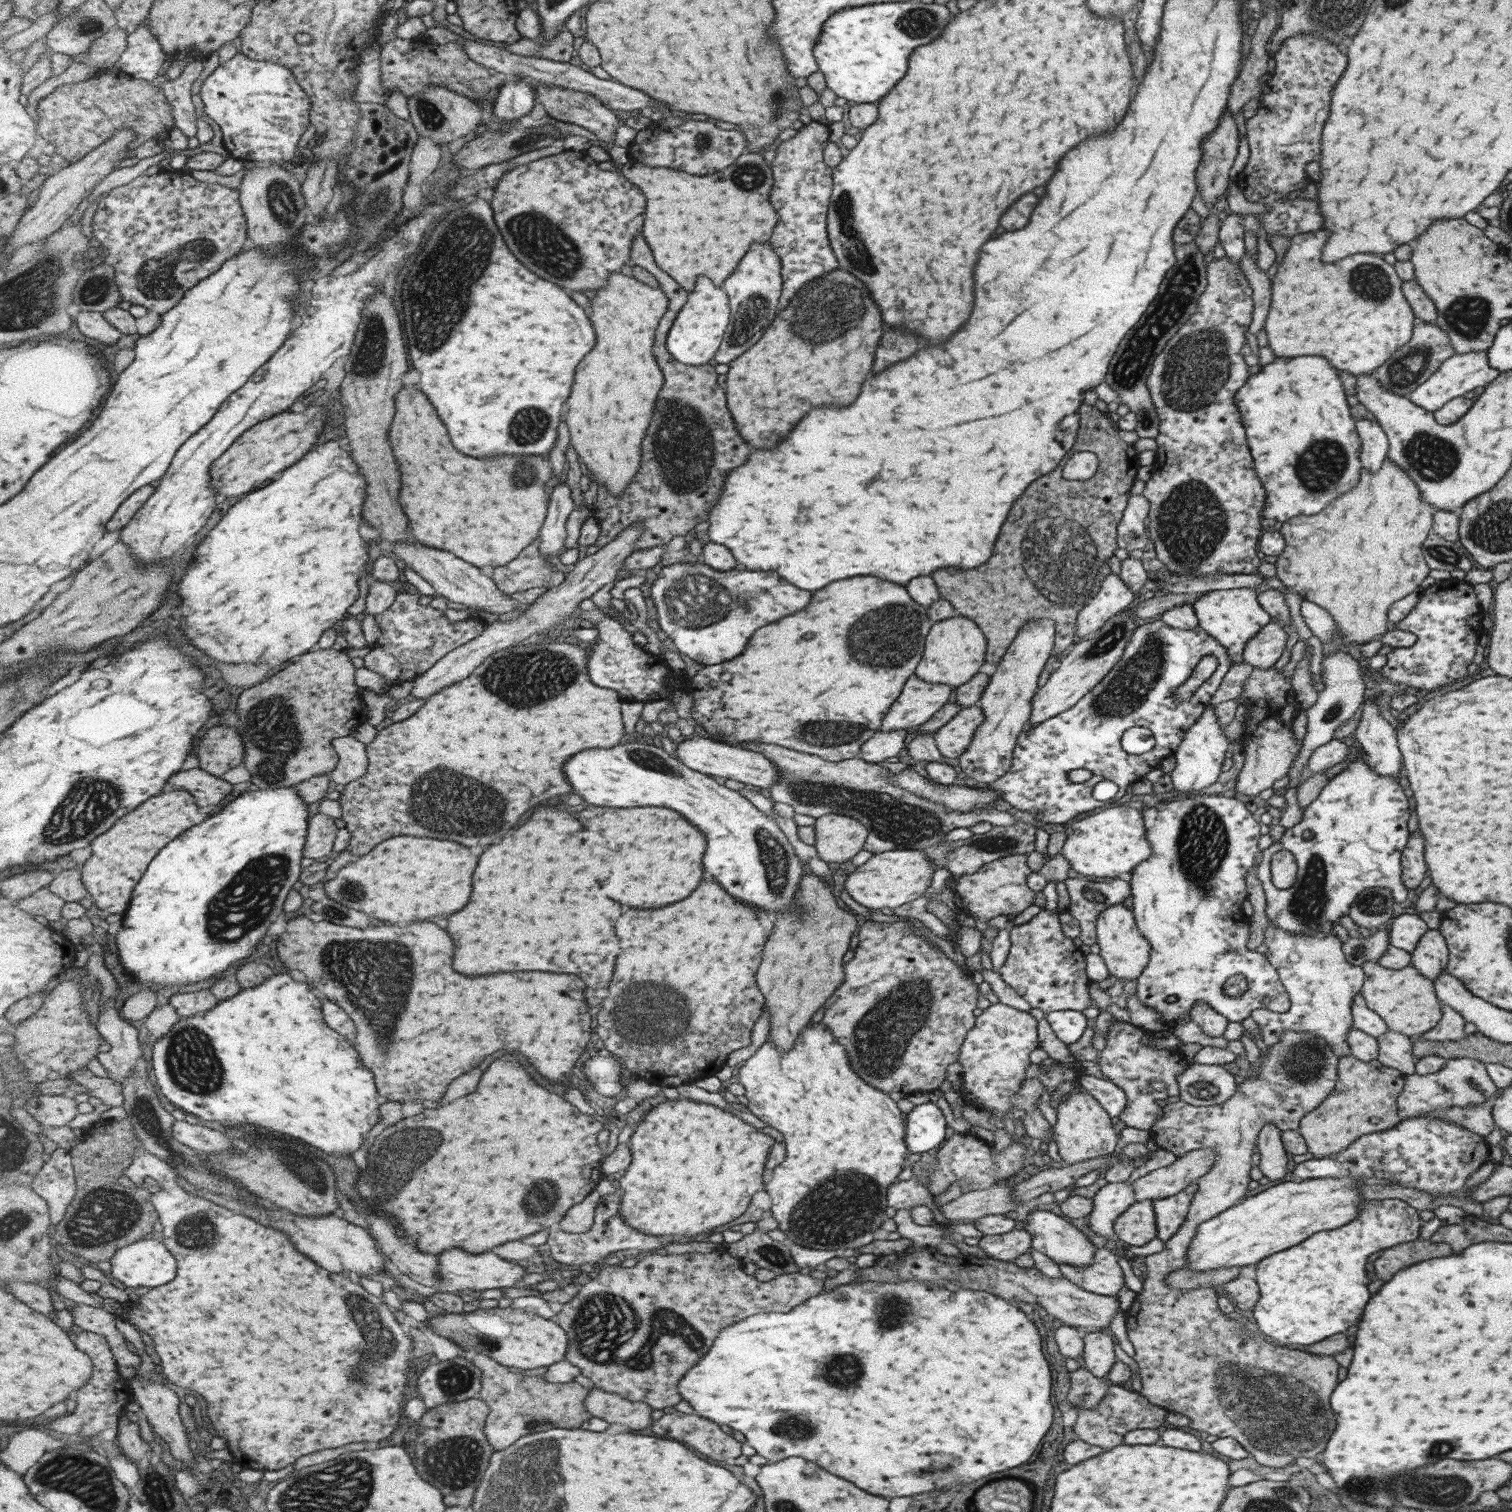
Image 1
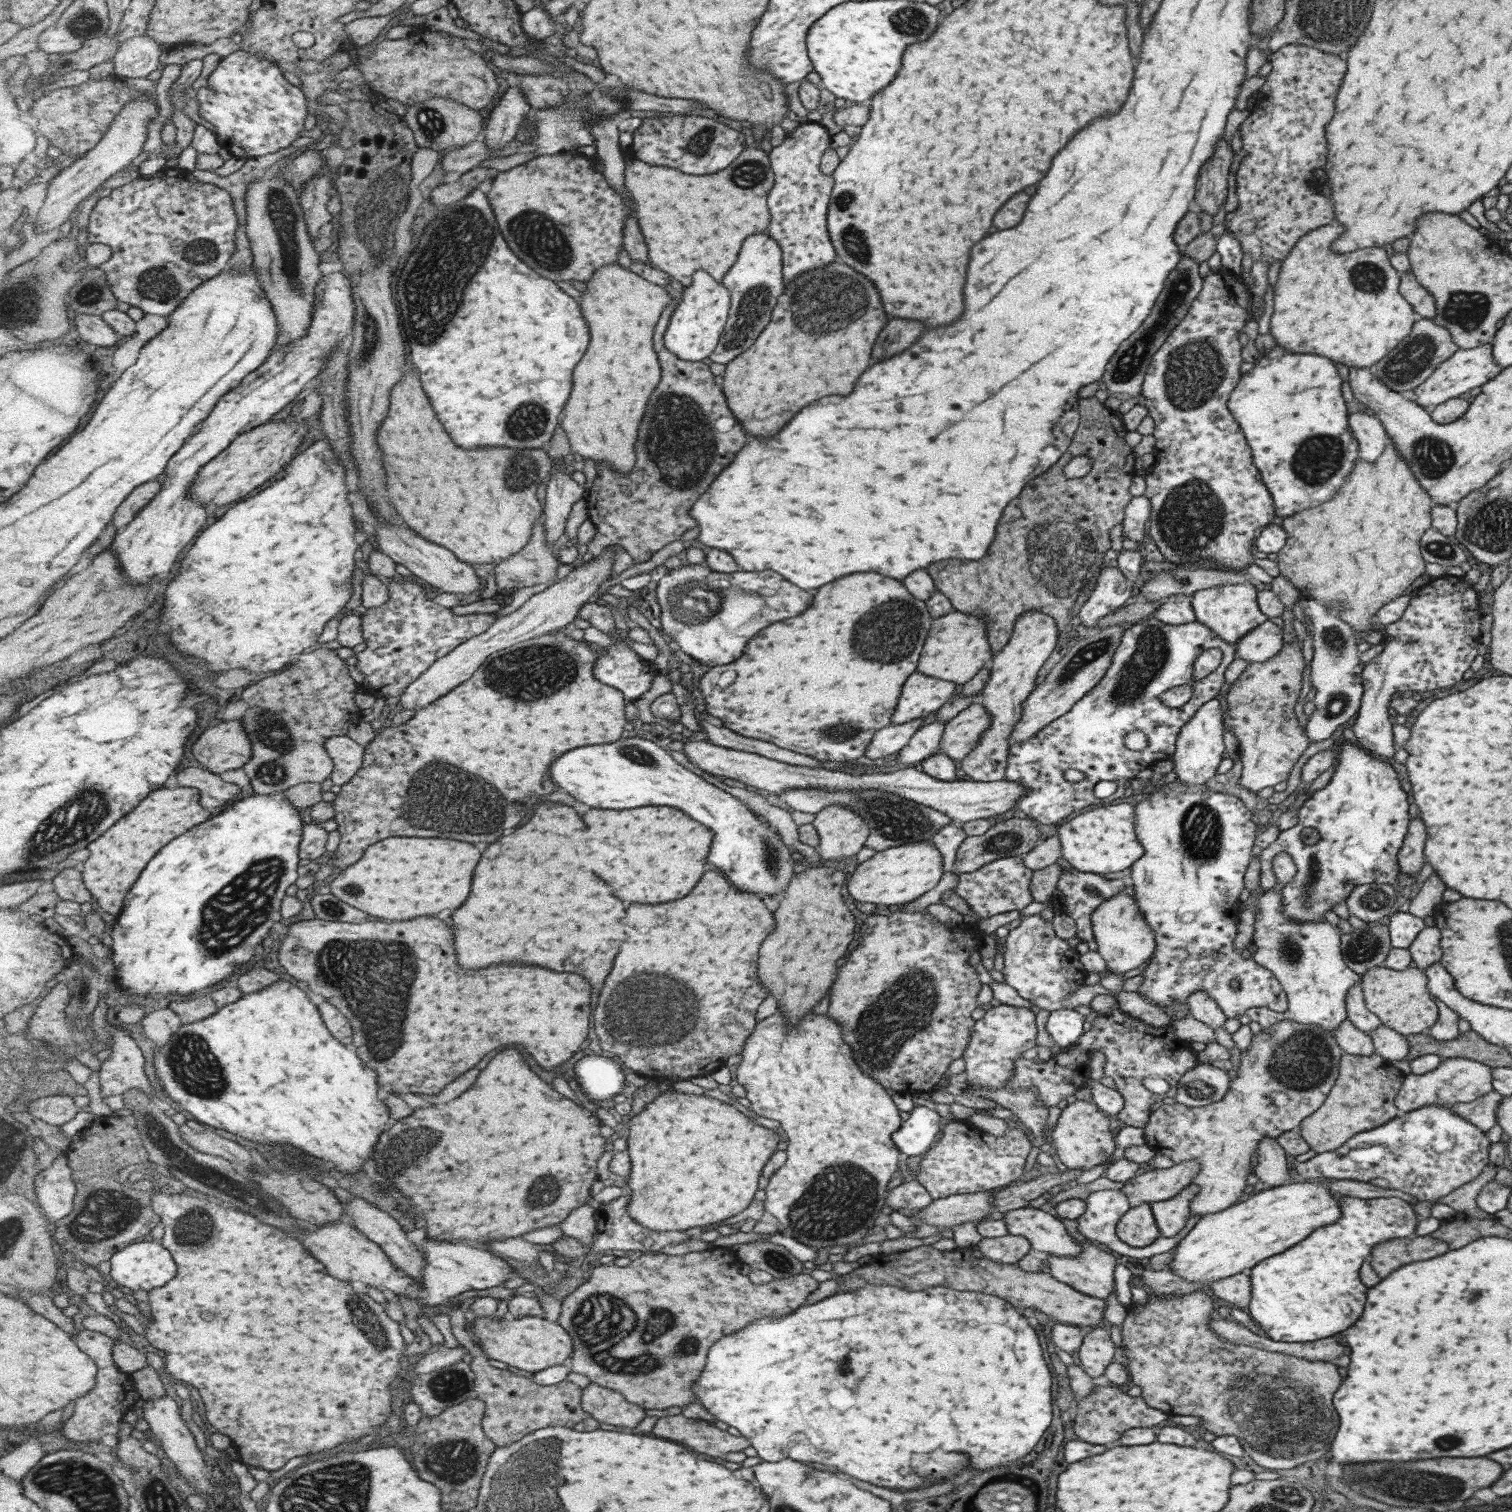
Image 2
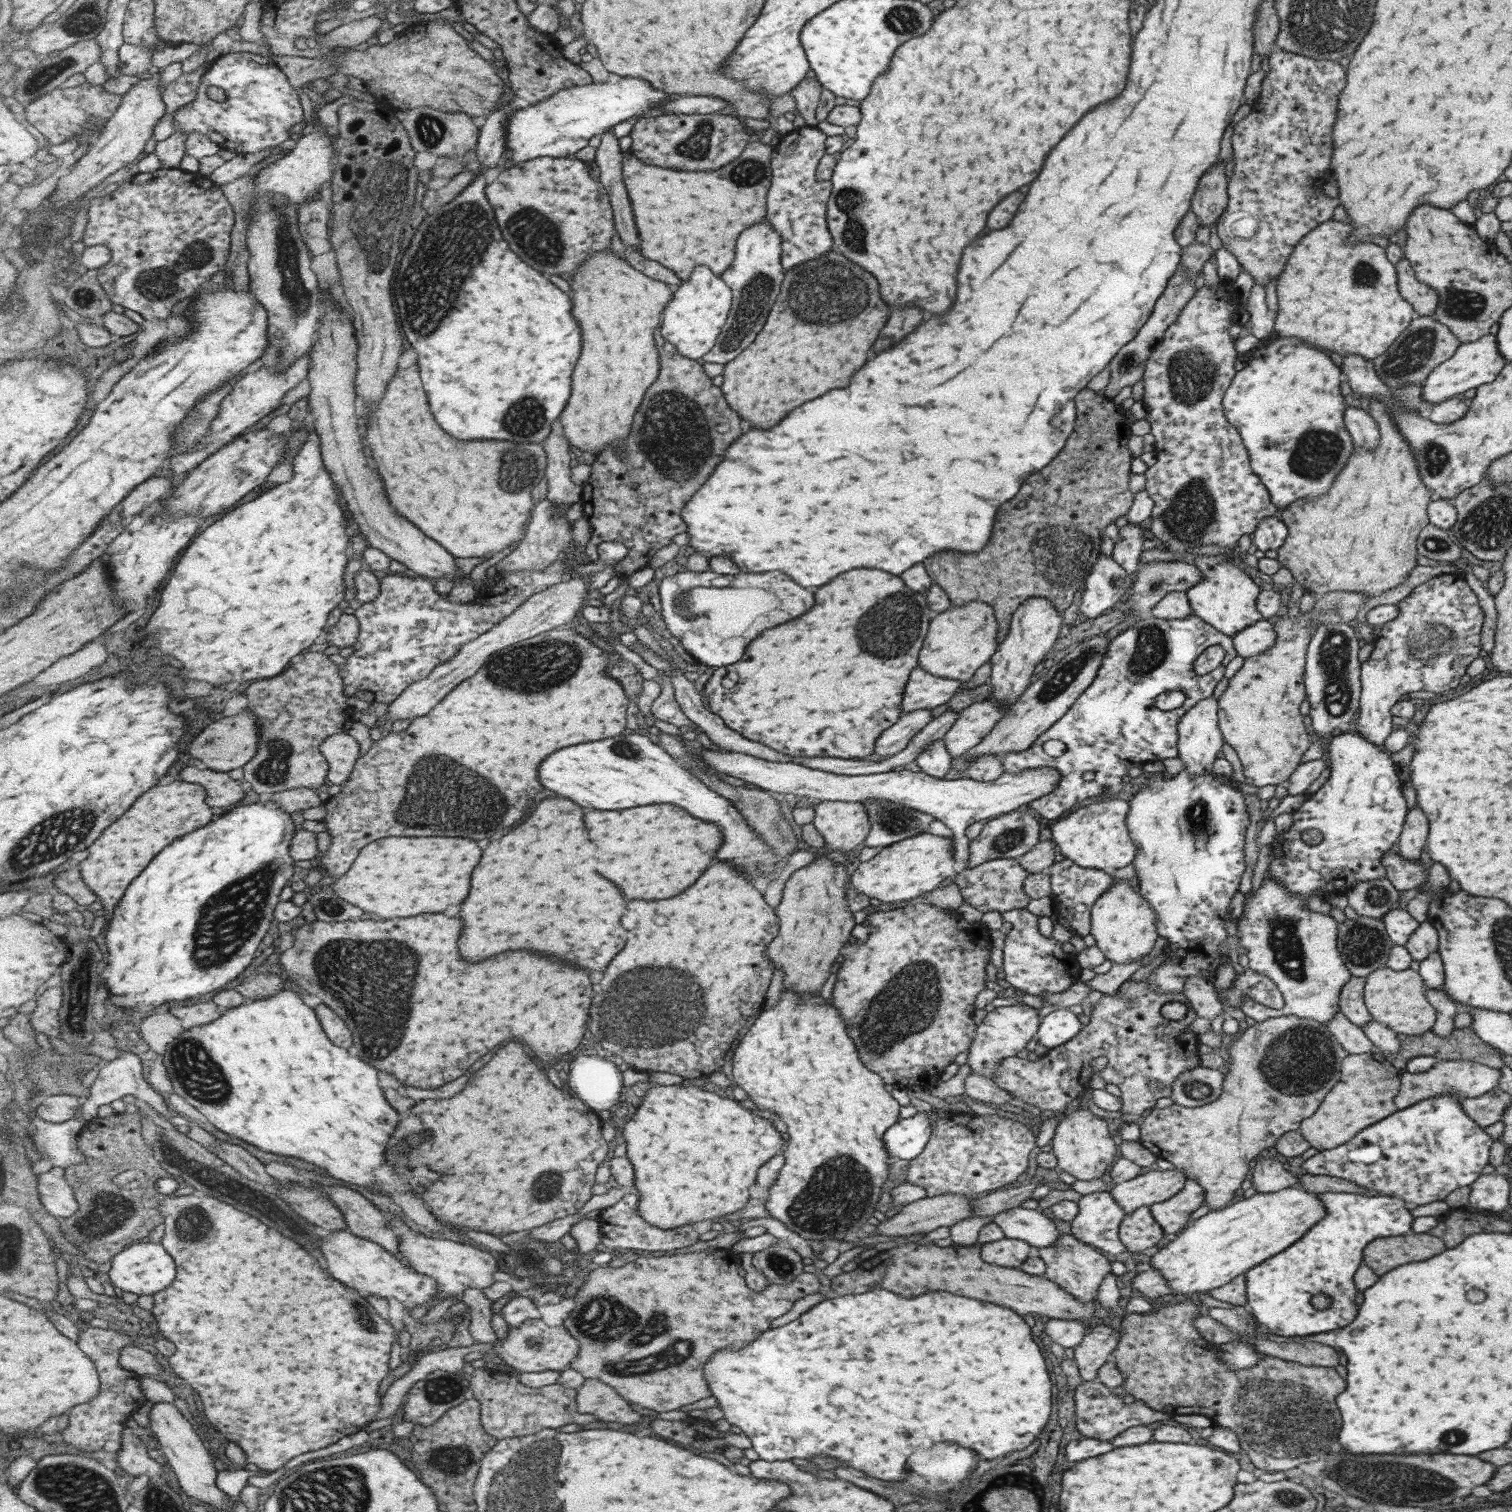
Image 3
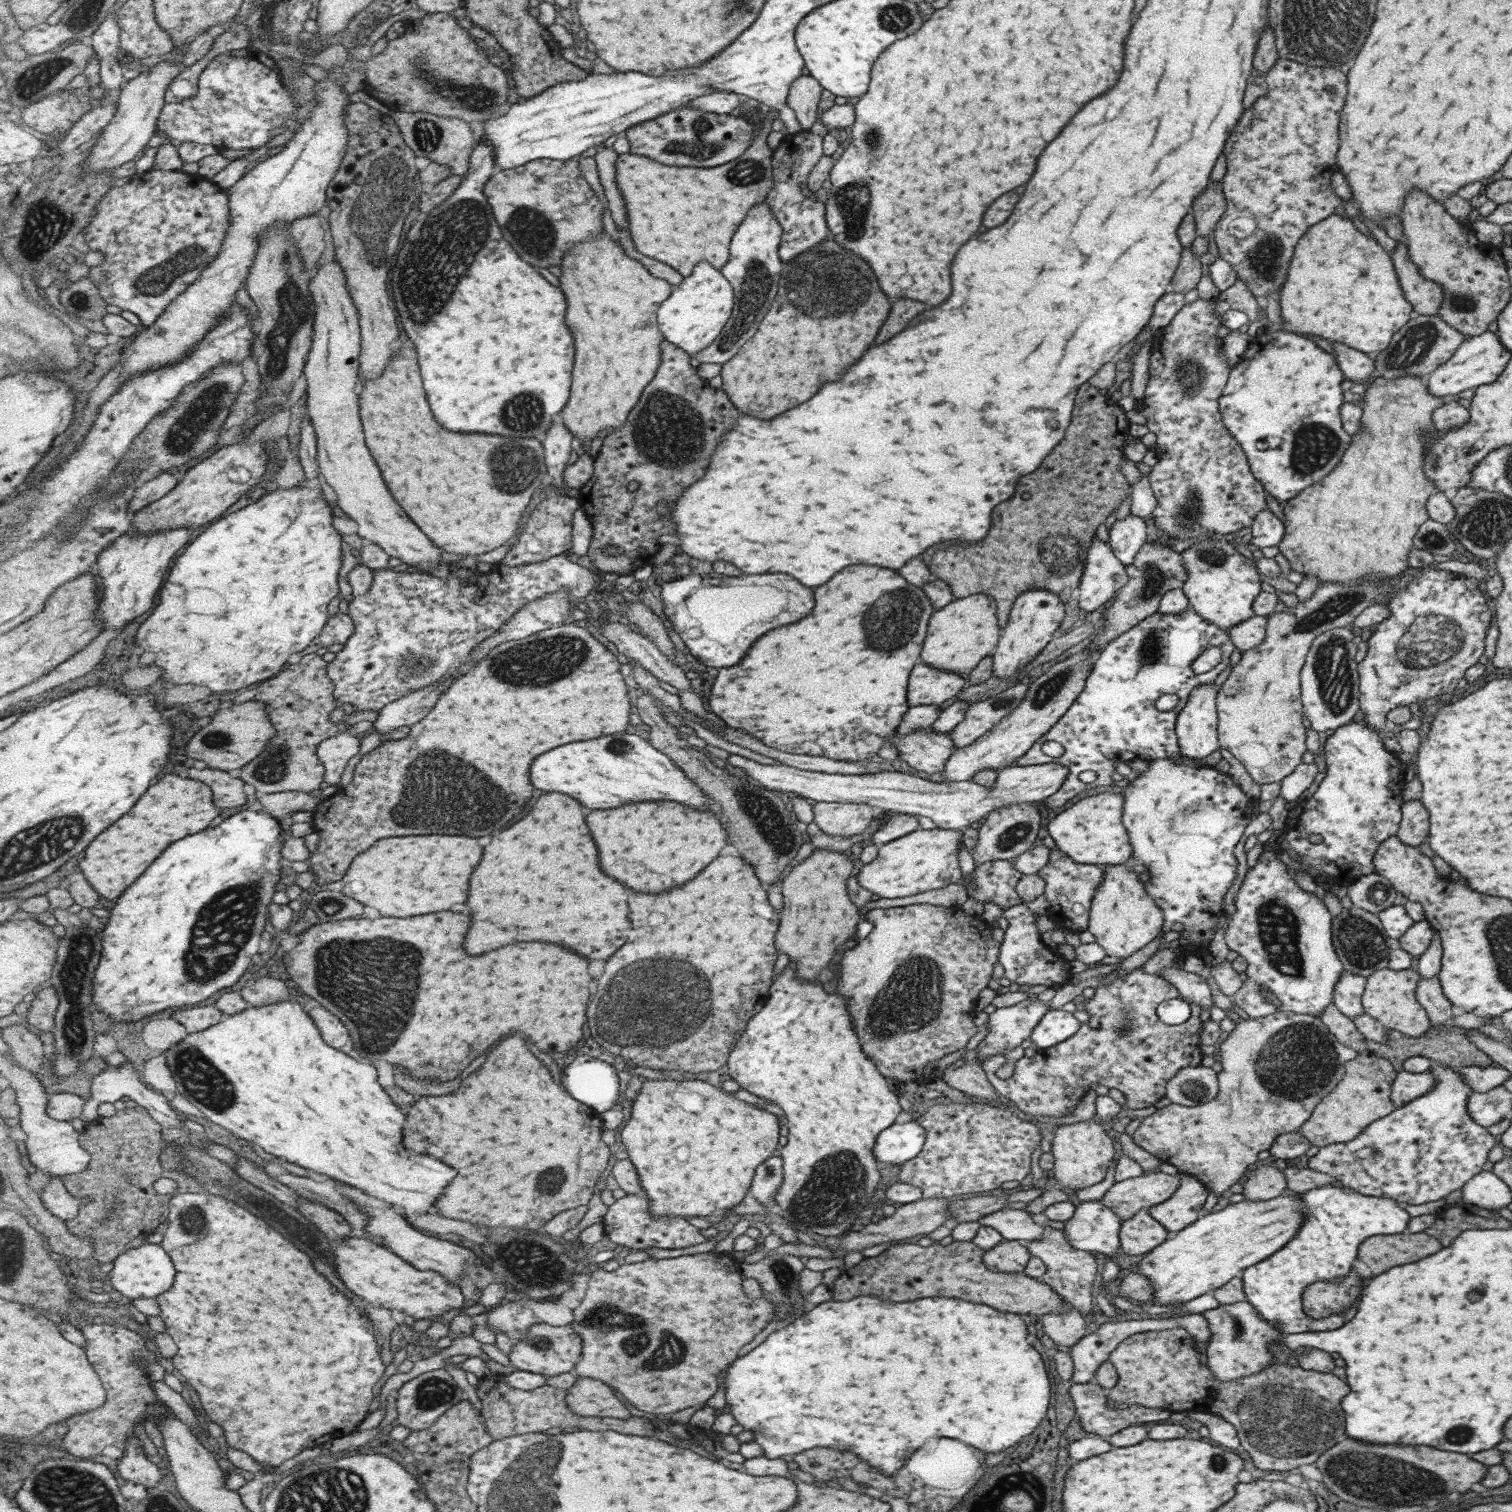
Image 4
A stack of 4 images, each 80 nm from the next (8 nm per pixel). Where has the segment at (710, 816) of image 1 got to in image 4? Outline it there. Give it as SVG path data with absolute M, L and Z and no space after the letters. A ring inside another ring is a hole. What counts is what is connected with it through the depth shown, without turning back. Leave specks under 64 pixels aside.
M623 731L602 737L553 748L551 752L539 756L535 760L535 768L531 768L531 780L535 780L535 788L571 794L593 810L617 808L643 800L679 800L695 808L705 808L709 804L713 806L697 783L672 758L649 744L643 735Z

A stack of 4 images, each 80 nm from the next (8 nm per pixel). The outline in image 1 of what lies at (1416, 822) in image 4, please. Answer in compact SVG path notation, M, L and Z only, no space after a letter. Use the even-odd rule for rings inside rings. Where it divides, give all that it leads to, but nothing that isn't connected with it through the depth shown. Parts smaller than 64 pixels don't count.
M1413 832L1401 850L1401 880L1407 889L1415 889L1425 876L1423 864L1423 838L1419 832Z

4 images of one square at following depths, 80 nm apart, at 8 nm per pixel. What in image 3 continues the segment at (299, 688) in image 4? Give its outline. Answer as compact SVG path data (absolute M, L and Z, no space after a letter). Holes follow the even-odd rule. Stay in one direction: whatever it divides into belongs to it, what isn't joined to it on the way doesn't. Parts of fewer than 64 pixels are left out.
M306 652L295 660L281 675L255 681L244 694L247 696L249 708L259 717L260 733L259 753L253 761L243 768L244 780L252 785L252 789L260 796L287 792L295 788L324 789L328 785L328 774L331 764L323 756L322 744L330 736L348 732L353 724L354 709L347 705L348 694L344 693L345 683L339 674L339 665L329 660L329 655L321 652Z

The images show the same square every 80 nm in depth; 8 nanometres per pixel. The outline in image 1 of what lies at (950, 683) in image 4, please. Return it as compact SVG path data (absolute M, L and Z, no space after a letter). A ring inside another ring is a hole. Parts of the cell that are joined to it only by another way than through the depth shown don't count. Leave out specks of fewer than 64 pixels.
M909 676L899 698L887 709L883 715L879 732L901 732L907 728L913 728L918 724L924 723L934 712L937 712L951 696L953 688L946 684L931 684L925 682L917 676Z

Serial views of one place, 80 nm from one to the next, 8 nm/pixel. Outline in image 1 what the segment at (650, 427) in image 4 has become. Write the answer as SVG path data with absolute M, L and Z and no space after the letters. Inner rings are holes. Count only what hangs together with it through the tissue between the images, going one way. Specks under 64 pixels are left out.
M637 236L631 248L633 263L635 265L647 268L649 272L653 272L659 282L661 288L667 292L667 296L671 296L670 307L667 309L666 315L662 318L657 331L657 340L655 340L655 356L659 356L659 364L666 377L661 396L659 396L659 404L655 410L655 418L651 424L651 430L647 430L647 440L643 444L642 450L642 468L639 474L635 476L633 482L627 485L625 494L621 496L613 496L609 494L609 488L601 485L598 488L596 497L596 520L600 526L600 535L595 544L599 549L607 546L612 540L615 540L621 533L631 529L635 522L642 522L645 525L643 536L637 539L634 548L636 550L647 550L647 548L655 548L669 544L675 536L684 537L689 534L689 530L694 530L699 522L705 522L709 518L709 504L713 506L721 492L723 492L723 484L725 478L729 476L727 470L735 470L737 466L747 462L747 454L749 454L749 446L747 442L741 438L737 424L731 416L728 407L728 398L726 397L726 389L719 386L719 374L715 370L715 363L704 364L701 366L685 365L679 362L667 348L667 339L669 331L682 311L682 308L688 301L688 293L685 288L681 288L667 272L663 272L653 258L653 252L649 248L649 244L645 242L643 236Z

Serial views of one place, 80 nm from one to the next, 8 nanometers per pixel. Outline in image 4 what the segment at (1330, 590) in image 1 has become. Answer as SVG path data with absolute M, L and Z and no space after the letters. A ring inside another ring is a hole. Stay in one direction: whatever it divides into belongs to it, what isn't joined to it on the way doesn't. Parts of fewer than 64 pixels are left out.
M1375 375L1364 390L1364 397L1360 405L1362 415L1360 418L1360 427L1358 433L1350 436L1349 446L1345 449L1343 456L1339 459L1339 464L1331 470L1331 474L1327 474L1321 482L1315 482L1313 486L1305 488L1305 490L1295 498L1287 500L1285 506L1282 506L1284 514L1284 528L1285 536L1281 538L1276 546L1278 552L1282 554L1291 570L1299 572L1303 577L1305 575L1315 576L1319 583L1345 583L1349 584L1355 581L1362 581L1363 579L1375 579L1376 581L1385 582L1387 587L1393 584L1401 575L1401 572L1407 568L1407 554L1413 547L1413 536L1417 533L1419 526L1428 519L1426 511L1427 498L1437 492L1435 484L1431 484L1431 480L1425 478L1423 474L1423 457L1426 452L1426 436L1430 432L1434 432L1434 427L1431 413L1436 408L1439 408L1444 402L1454 400L1455 397L1436 397L1429 394L1424 378L1418 376L1401 375L1394 379L1383 379L1379 375Z

